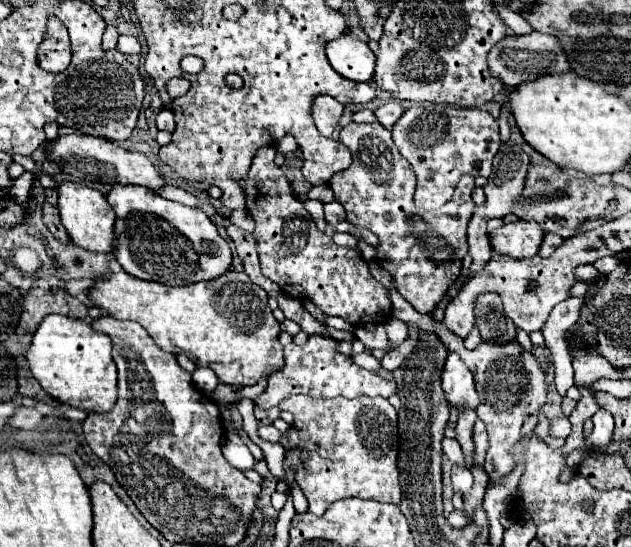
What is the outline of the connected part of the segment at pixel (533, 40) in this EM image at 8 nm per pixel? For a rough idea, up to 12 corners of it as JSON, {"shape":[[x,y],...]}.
{"shape":[[507,35],[487,55],[507,87],[569,71],[557,39]]}

